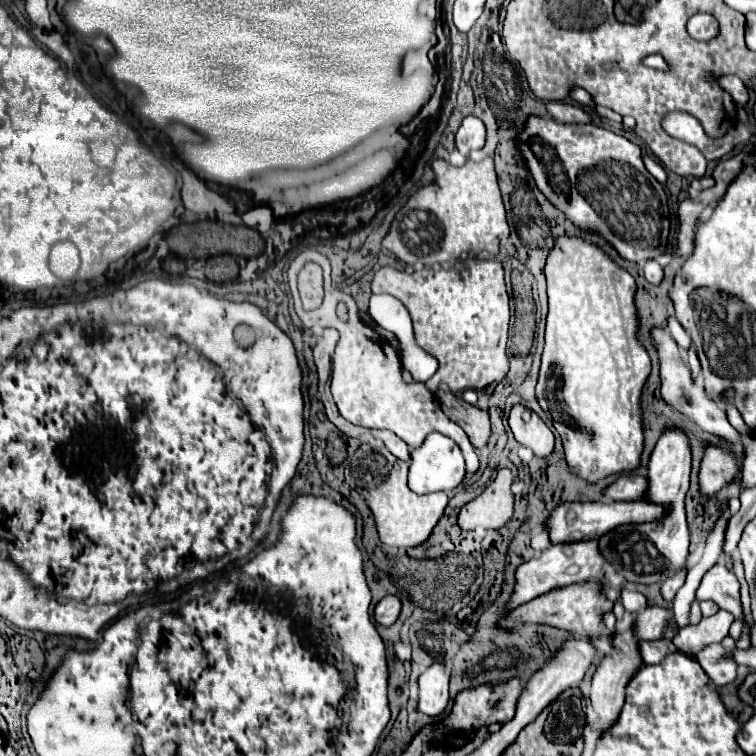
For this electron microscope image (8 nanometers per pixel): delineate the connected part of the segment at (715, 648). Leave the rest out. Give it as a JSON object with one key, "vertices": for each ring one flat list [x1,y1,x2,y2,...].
{"vertices":[[708,644,708,648,702,648,702,652,696,654,696,658,716,686,728,686,736,680,738,664,734,662,732,652,722,644]]}

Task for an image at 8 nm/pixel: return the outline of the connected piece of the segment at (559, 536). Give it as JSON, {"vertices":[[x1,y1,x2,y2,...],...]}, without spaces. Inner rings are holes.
{"vertices":[[638,500,638,502,572,502,572,504,560,504,550,520,550,540,552,544,562,544,562,542,578,542,578,540,596,540,610,532,612,528,618,528,622,524,644,524,644,522,658,522,668,516,670,506,666,504,652,504,648,500]]}

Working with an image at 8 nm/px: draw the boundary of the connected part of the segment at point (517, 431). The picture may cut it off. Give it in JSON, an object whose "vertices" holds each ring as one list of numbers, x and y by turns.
{"vertices":[[514,406,508,422,518,444,530,448,536,456,544,458,554,450,554,434,532,410,524,406]]}

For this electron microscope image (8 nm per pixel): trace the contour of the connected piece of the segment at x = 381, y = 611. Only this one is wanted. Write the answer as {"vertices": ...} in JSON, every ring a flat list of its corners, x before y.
{"vertices":[[386,596,378,602,376,610,374,610,374,616,376,616,376,622,384,624,384,626,392,626,398,616,402,612,402,602,398,596]]}

